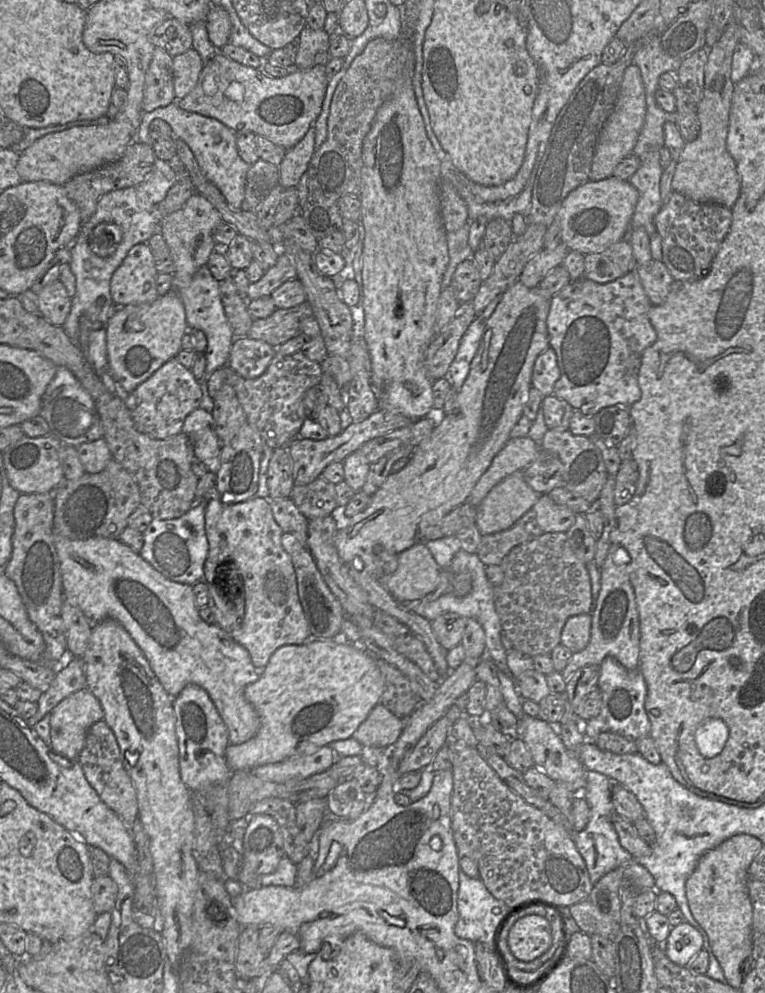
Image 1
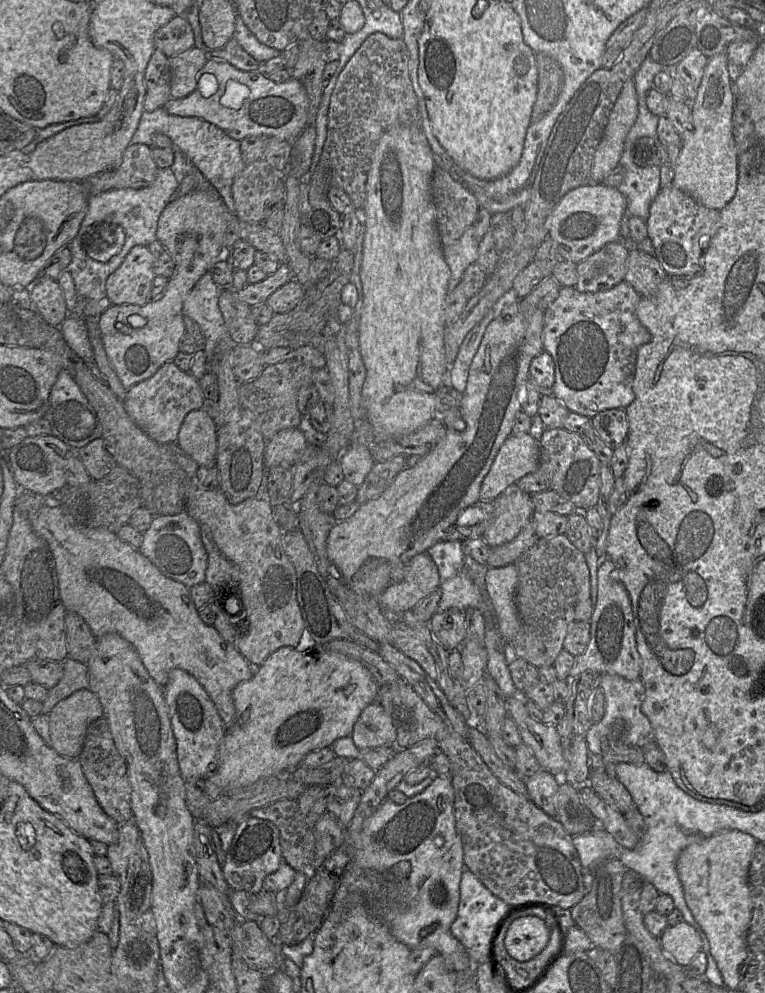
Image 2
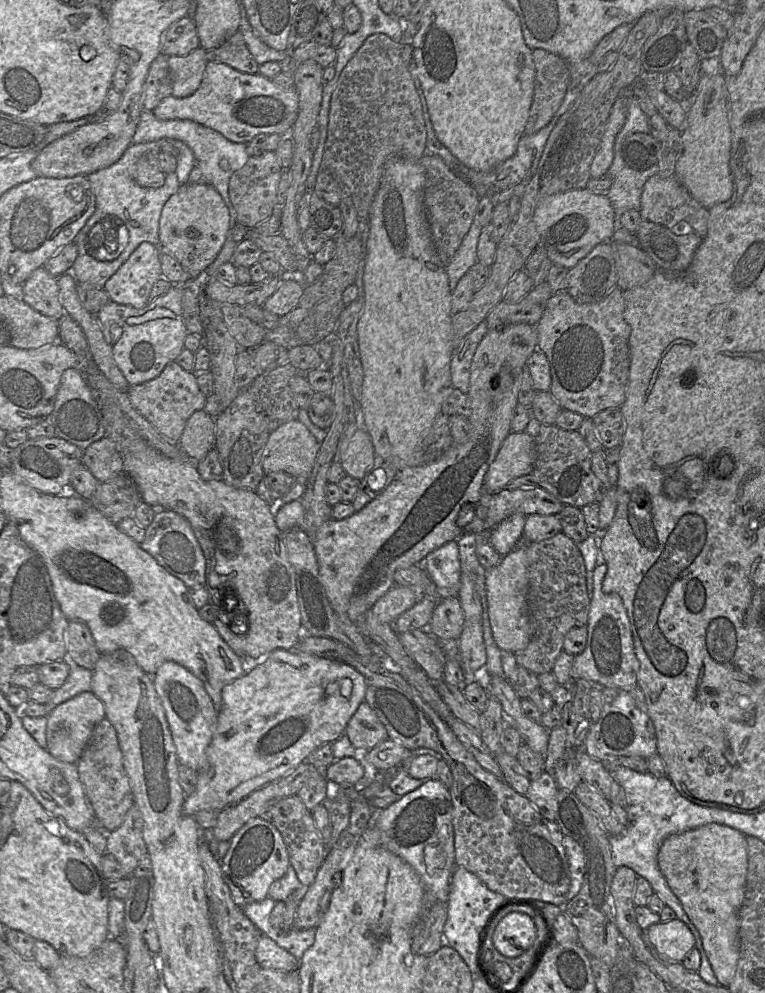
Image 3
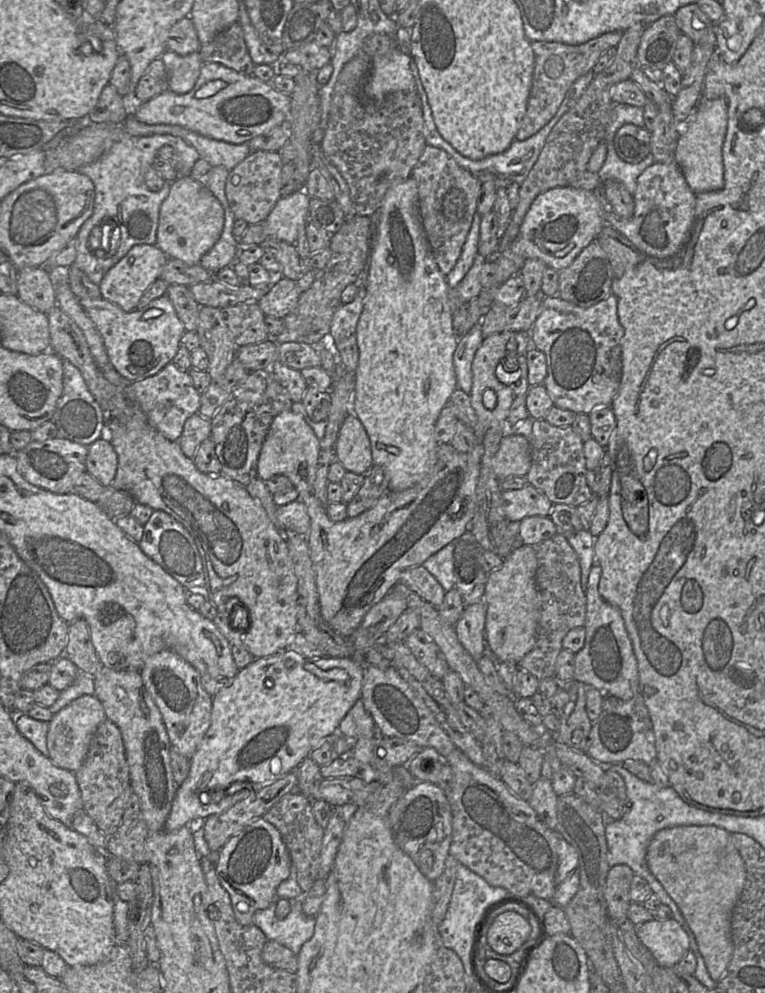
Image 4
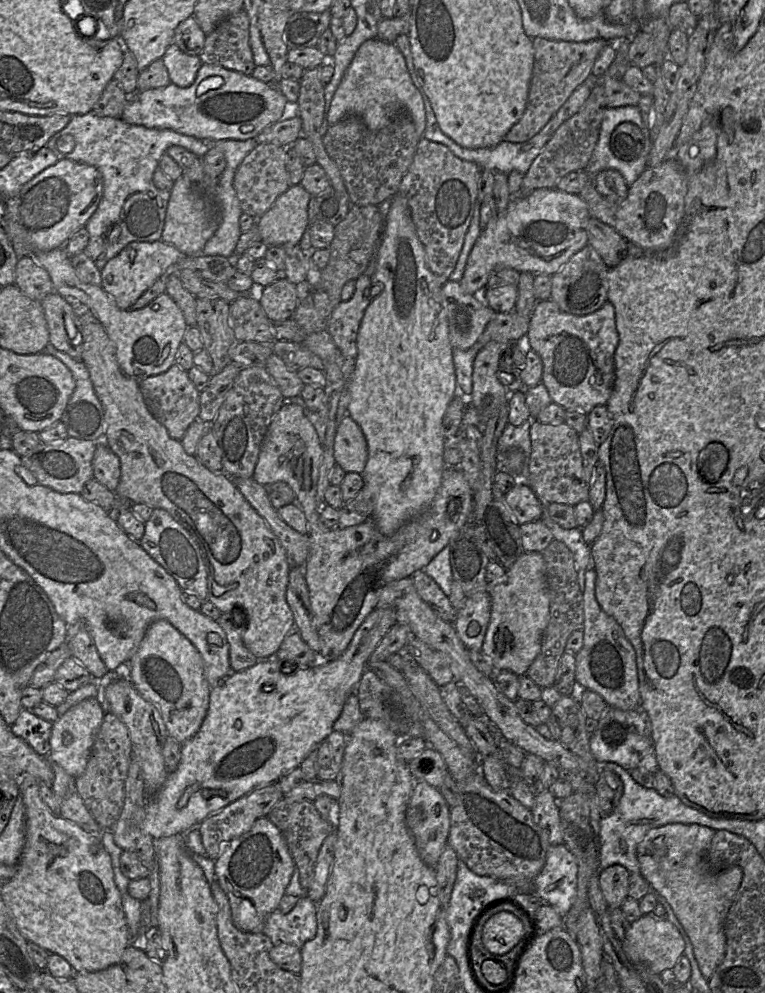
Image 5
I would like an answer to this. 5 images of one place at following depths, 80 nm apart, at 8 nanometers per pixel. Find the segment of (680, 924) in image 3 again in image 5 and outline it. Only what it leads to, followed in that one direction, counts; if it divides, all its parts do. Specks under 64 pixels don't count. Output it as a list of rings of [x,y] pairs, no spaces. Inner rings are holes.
[[[645,914],[630,924],[621,942],[622,950],[635,967],[646,967],[655,974],[672,969],[684,955],[685,942],[679,930],[669,920],[658,920],[653,914]]]

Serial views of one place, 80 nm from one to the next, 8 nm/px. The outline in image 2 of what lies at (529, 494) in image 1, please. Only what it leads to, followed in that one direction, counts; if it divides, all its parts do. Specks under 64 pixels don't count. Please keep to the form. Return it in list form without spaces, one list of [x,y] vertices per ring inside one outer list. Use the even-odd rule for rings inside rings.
[[[516,483],[508,486],[493,502],[493,521],[482,535],[489,547],[500,546],[516,538],[534,511],[530,495]]]

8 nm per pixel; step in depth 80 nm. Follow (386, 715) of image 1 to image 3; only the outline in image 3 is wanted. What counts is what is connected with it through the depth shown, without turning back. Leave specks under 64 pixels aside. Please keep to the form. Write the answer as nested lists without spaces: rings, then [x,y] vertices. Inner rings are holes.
[[[365,701],[359,705],[349,719],[344,735],[349,738],[355,748],[362,748],[367,752],[379,742],[388,739],[385,726]]]

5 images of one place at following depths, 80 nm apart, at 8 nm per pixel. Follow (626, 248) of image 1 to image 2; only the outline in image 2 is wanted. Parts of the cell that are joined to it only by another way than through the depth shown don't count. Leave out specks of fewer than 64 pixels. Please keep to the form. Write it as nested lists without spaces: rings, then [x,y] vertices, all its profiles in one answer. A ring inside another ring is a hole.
[[[621,240],[611,241],[577,264],[578,279],[575,288],[579,292],[596,293],[613,288],[624,280],[627,271],[629,247]]]

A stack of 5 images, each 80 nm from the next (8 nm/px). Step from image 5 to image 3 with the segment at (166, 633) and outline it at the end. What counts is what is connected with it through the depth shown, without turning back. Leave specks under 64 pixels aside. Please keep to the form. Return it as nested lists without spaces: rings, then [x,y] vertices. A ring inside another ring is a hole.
[[[173,661],[164,662],[152,676],[155,690],[165,710],[176,755],[180,764],[199,772],[207,767],[206,749],[217,727],[217,712],[202,681]]]

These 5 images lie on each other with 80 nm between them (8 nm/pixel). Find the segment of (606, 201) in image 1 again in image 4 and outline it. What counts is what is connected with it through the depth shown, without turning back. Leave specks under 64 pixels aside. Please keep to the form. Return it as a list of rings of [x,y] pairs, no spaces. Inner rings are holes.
[[[571,186],[552,188],[535,198],[510,249],[525,260],[539,259],[547,267],[561,271],[596,239],[605,225],[602,204],[593,191]]]

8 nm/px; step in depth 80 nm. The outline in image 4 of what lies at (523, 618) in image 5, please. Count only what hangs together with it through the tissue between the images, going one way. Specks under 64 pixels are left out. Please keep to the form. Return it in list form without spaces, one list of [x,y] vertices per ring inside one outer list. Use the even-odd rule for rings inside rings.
[[[521,544],[503,559],[499,568],[487,575],[485,638],[498,662],[513,661],[518,664],[536,643],[540,617],[535,579],[537,566],[534,547]]]

